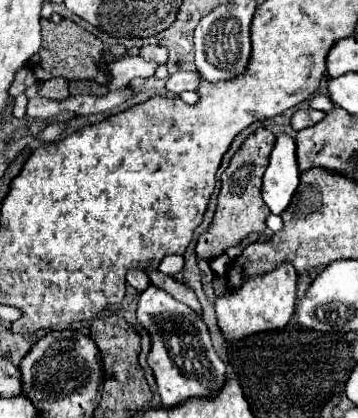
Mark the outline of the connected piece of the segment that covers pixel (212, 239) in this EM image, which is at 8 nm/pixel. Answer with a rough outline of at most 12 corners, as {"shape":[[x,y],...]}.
{"shape":[[258,128],[222,172],[214,220],[196,244],[212,260],[262,232],[260,188],[274,134]]}

